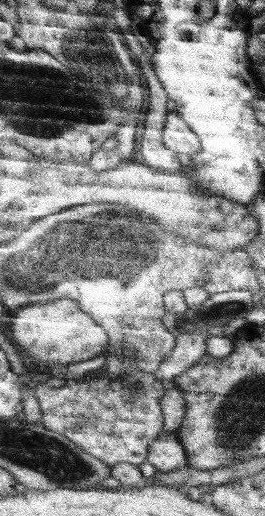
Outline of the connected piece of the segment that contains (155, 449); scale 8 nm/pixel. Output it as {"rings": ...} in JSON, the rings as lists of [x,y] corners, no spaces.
{"rings":[[[178,431],[166,432],[158,436],[150,447],[148,462],[157,472],[173,472],[188,466],[188,456],[184,444],[179,440]]]}

